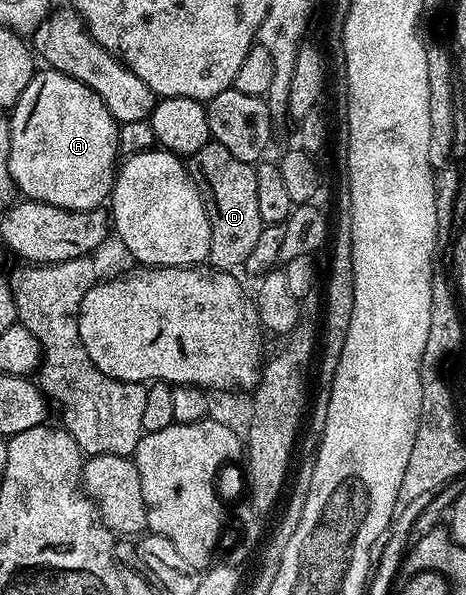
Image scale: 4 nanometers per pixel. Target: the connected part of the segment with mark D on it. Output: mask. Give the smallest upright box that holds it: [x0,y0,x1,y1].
[186,141,265,272]

